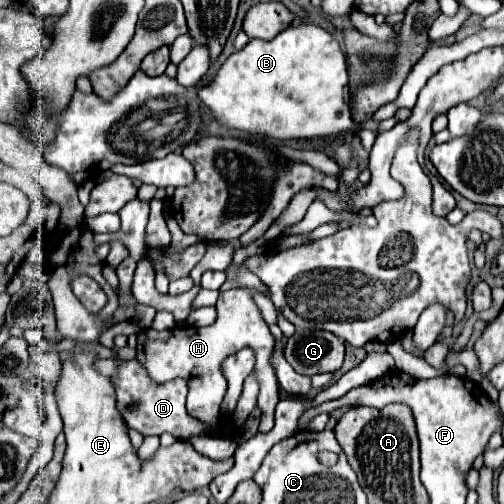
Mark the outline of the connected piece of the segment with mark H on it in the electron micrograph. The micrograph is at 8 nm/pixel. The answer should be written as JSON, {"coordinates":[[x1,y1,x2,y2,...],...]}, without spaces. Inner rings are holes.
{"coordinates":[[250,289,222,291,216,305,218,305,218,319,210,327,182,325,182,327,174,327,170,331,156,331,156,329,140,331,138,345,136,345,136,351,138,351,136,359,146,367,148,375,156,383,164,383,174,377,186,379,188,387,190,387,190,395,186,401,188,413,204,423,216,423,216,419,220,419,220,403,227,390,227,380,220,371,222,361,228,355,238,353,244,347,254,349,254,353,256,353,254,375,260,383,258,407,262,409,262,421,260,421,258,431,268,433,274,427,274,409,280,401,276,373,270,365,270,357,274,351,274,337,272,337,268,325,262,321,262,315,250,295]]}

